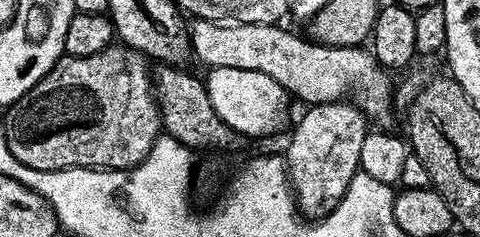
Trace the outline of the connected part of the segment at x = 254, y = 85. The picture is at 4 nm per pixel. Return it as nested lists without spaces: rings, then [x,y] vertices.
[[[218,68],[207,71],[206,85],[210,104],[214,104],[214,112],[237,135],[264,134],[276,122],[280,109],[284,106],[286,91],[274,79],[266,76],[266,72],[254,72],[246,68]]]

